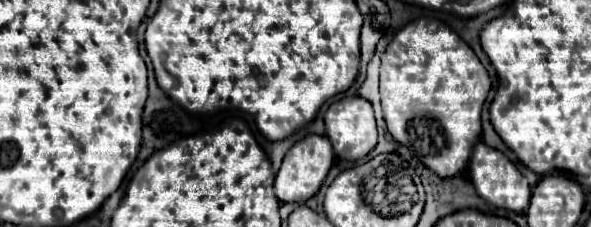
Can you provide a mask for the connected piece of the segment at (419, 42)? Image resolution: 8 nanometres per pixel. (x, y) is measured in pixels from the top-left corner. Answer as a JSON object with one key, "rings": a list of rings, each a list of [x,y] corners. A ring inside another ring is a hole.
{"rings":[[[411,21],[381,55],[381,105],[389,133],[441,179],[459,175],[481,137],[481,107],[491,89],[487,69],[445,23]]]}

